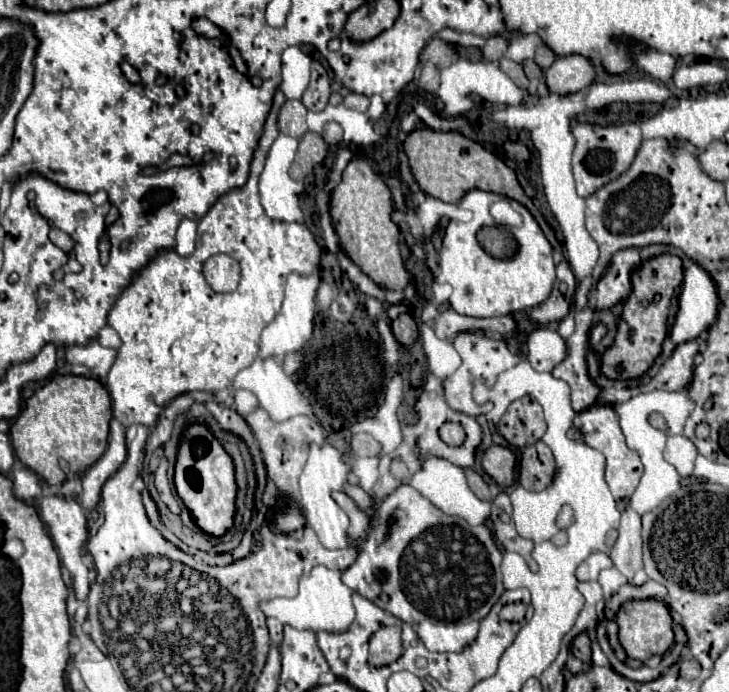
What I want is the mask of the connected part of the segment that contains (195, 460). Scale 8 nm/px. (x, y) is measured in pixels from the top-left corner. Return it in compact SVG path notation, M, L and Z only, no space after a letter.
M190 425L184 431L174 485L178 497L184 501L186 509L190 511L194 523L208 535L220 537L234 525L234 511L236 511L236 481L234 481L234 465L230 455L224 447L212 437L212 433L204 425Z

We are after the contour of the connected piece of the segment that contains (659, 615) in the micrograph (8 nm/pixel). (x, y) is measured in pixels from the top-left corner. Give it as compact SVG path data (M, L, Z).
M644 599L644 601L626 601L620 611L616 613L616 623L620 627L618 639L626 651L628 657L638 661L648 661L652 655L664 655L672 643L672 617L664 601L658 599Z

